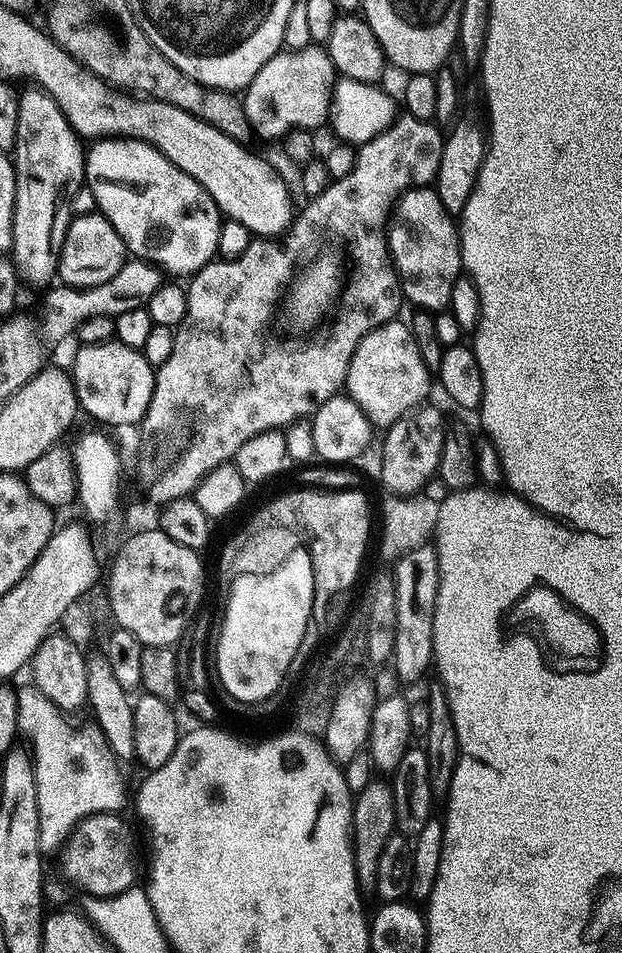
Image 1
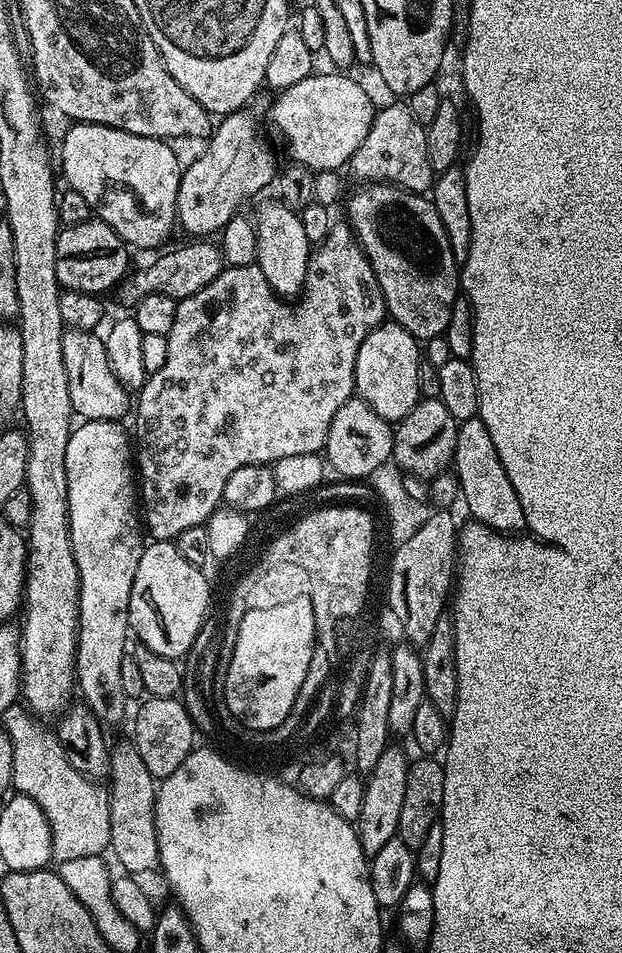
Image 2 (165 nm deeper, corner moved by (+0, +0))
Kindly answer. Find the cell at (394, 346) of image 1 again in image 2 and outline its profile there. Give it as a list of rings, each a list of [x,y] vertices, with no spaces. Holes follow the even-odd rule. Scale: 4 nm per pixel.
[[[385,322],[358,346],[358,362],[354,366],[355,395],[365,400],[382,419],[402,421],[422,399],[420,364],[422,366],[422,348],[416,337],[400,324]]]

